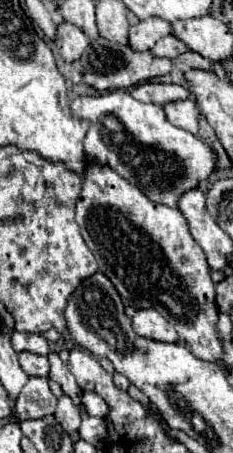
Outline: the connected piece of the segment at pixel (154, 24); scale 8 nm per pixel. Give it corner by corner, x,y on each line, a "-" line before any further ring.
147,18
141,20
137,26
129,28
129,44
137,52
151,50
155,42
163,36
169,36
171,30
171,22
165,22
163,18

